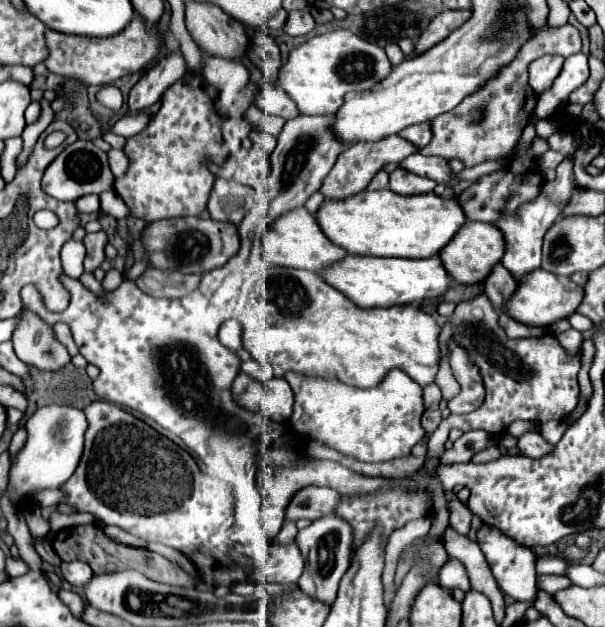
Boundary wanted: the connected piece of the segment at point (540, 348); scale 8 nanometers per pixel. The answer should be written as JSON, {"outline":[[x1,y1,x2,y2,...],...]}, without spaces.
{"outline":[[485,294,457,304,455,314,451,316,455,344,465,346,481,368,487,396,477,410,461,416,451,414,439,424,429,436,429,454,435,458,445,452,443,444,447,442,451,428,459,428,461,432,485,430,489,434,501,434,513,420,529,420,537,424,565,420,579,402,577,374,581,370,581,354,569,354,553,334,519,340,507,338,497,324,497,318,499,316]]}

